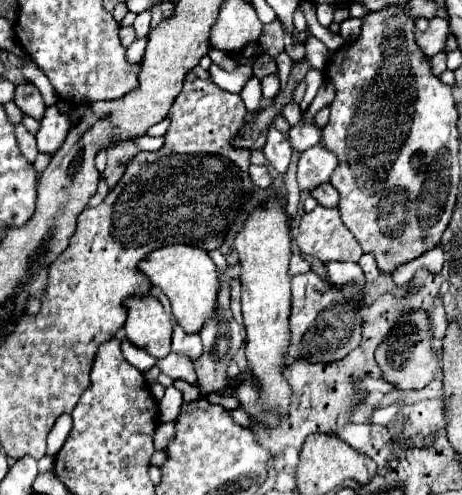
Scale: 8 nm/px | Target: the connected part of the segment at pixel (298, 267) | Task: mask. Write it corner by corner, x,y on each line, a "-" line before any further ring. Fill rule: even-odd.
299,254
291,256
291,266
289,266
289,274
291,274
291,276
303,274
303,272
307,272
307,270
311,270
311,264
309,264
305,258
301,258

